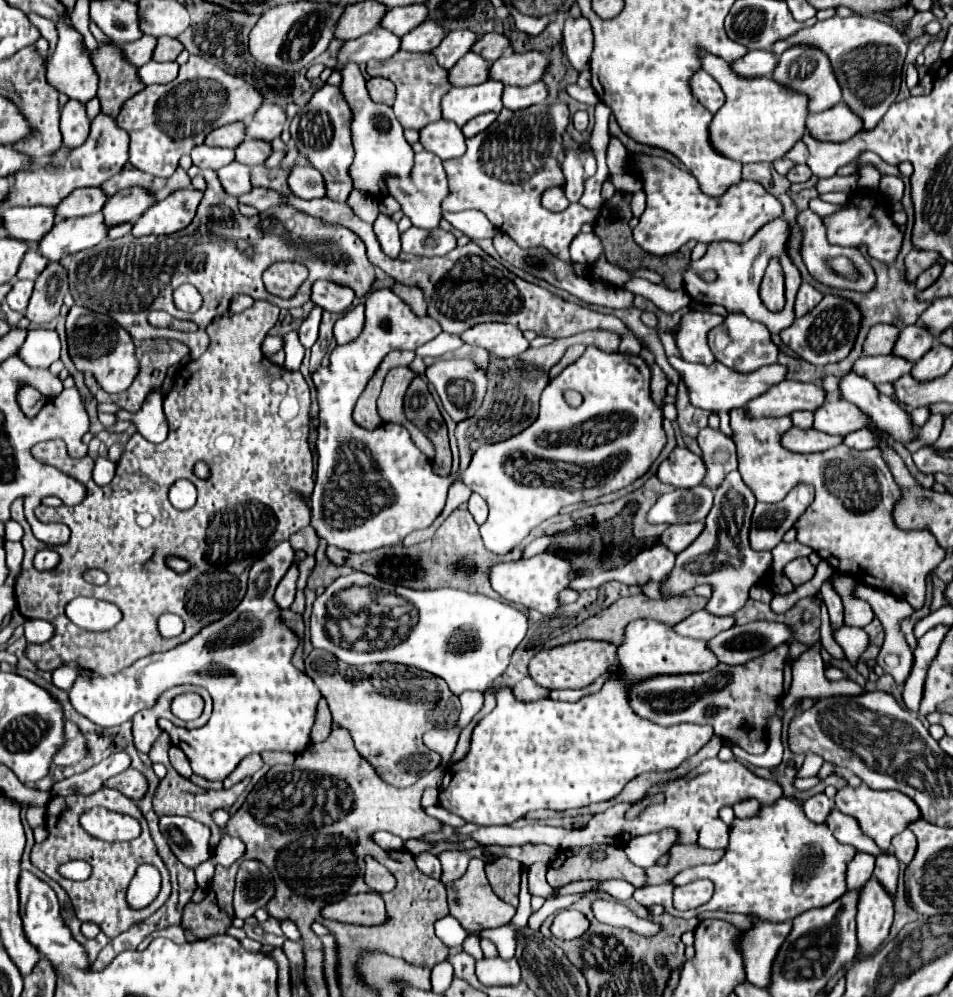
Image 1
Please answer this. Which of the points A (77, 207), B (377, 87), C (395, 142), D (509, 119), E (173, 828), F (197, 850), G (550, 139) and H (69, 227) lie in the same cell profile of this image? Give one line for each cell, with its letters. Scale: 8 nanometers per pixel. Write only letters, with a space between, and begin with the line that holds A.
A
B
C
D G
E F
H

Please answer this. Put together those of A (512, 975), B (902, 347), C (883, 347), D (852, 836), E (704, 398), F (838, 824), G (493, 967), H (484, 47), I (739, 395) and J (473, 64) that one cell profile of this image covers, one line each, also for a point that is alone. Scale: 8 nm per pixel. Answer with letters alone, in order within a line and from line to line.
A G
B
C
D F
E I
H
J

